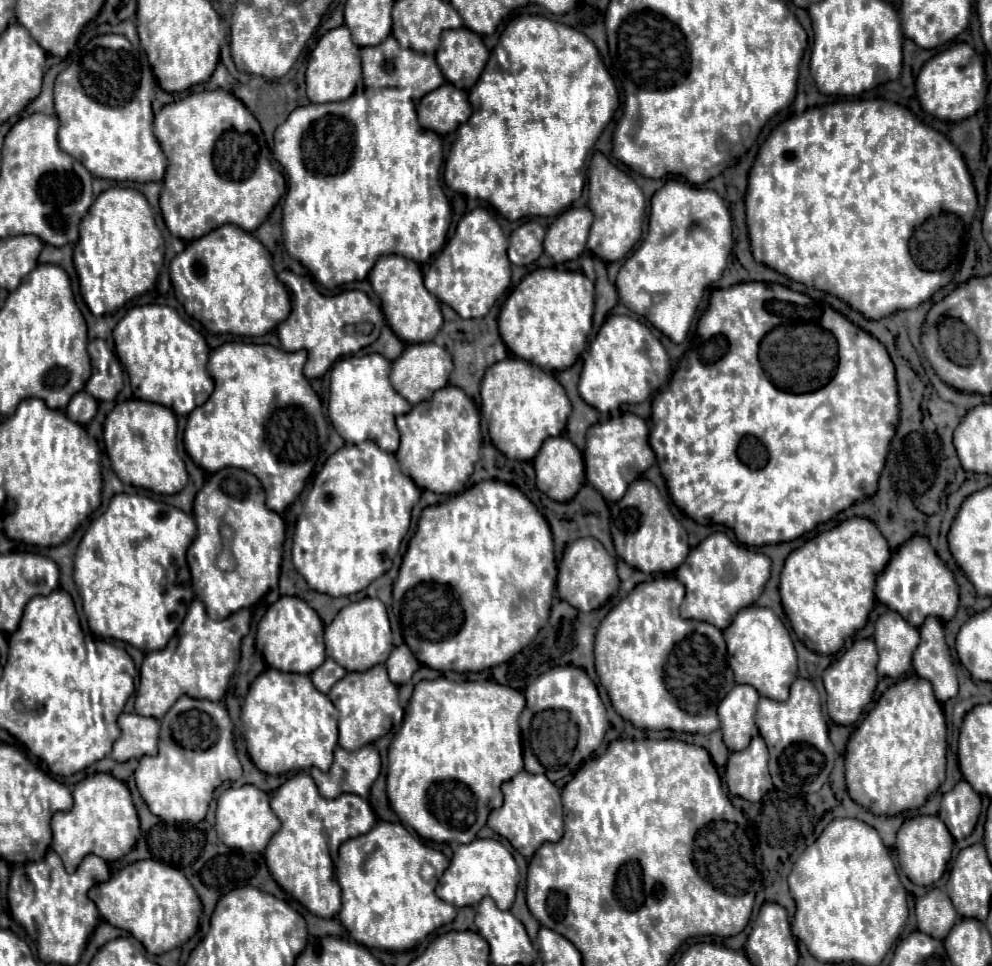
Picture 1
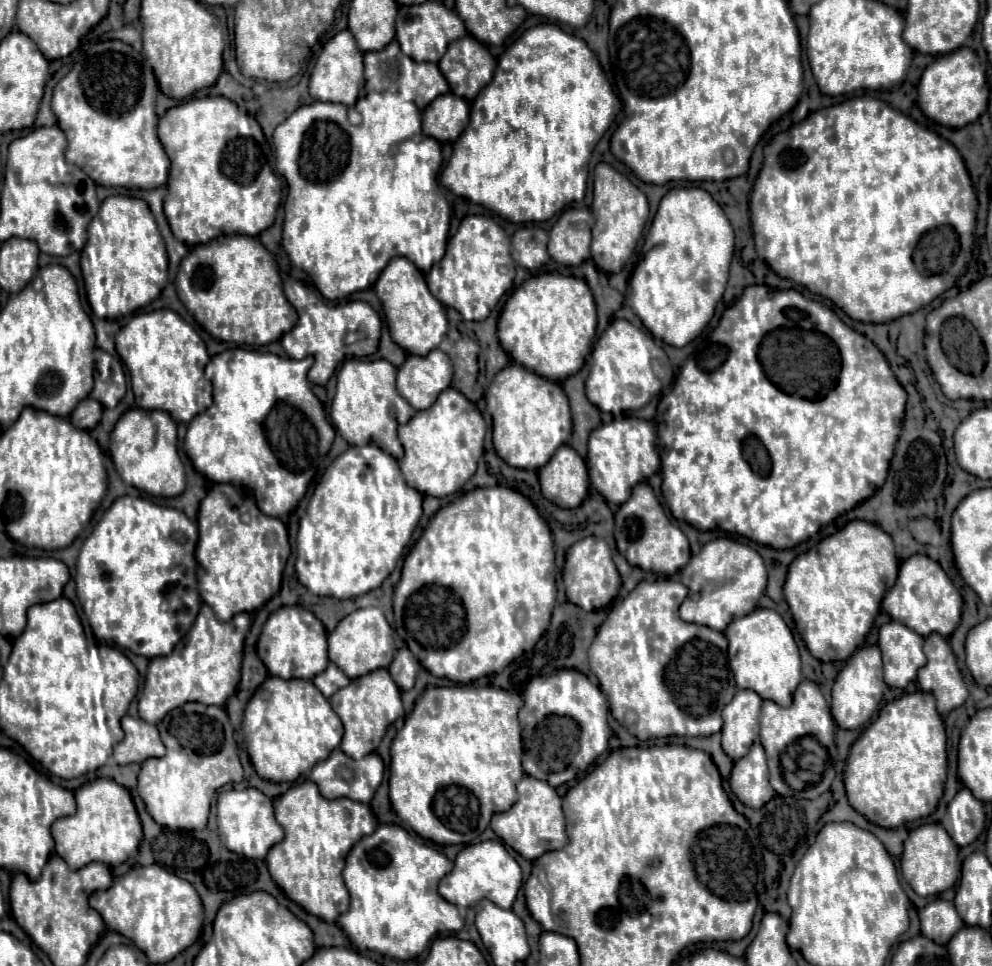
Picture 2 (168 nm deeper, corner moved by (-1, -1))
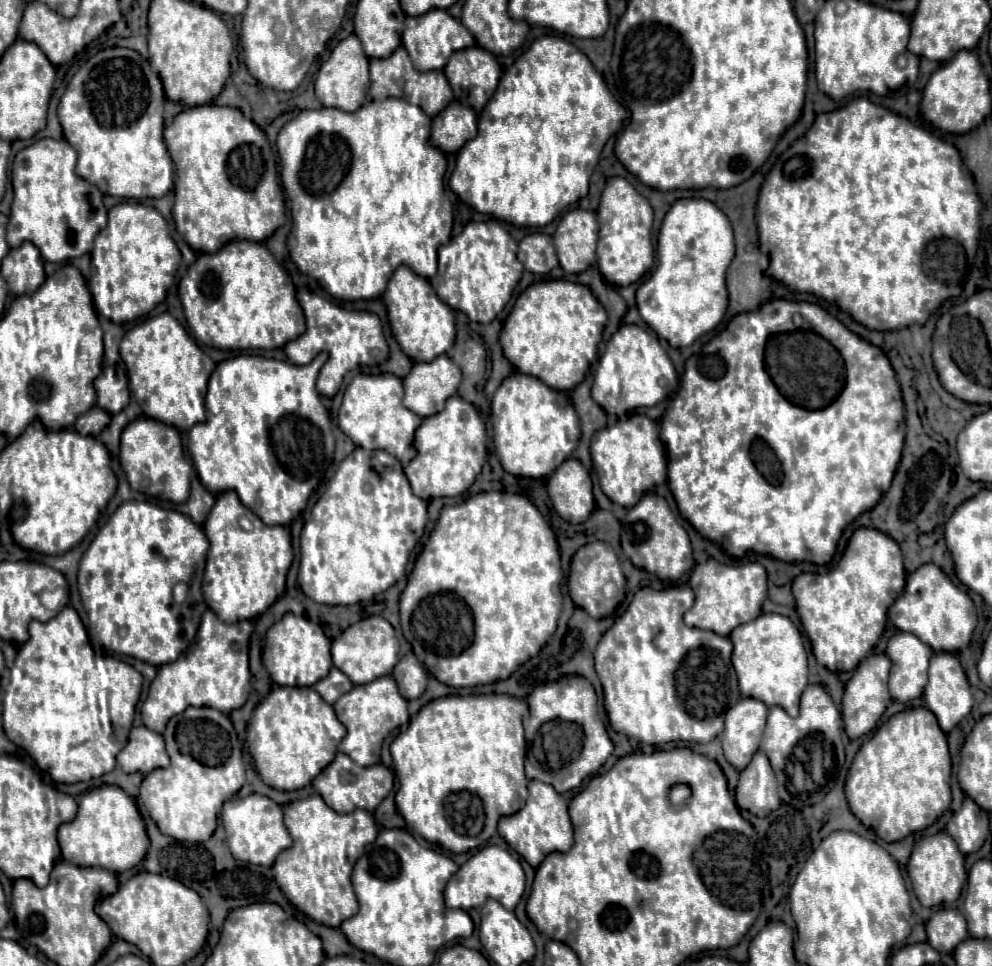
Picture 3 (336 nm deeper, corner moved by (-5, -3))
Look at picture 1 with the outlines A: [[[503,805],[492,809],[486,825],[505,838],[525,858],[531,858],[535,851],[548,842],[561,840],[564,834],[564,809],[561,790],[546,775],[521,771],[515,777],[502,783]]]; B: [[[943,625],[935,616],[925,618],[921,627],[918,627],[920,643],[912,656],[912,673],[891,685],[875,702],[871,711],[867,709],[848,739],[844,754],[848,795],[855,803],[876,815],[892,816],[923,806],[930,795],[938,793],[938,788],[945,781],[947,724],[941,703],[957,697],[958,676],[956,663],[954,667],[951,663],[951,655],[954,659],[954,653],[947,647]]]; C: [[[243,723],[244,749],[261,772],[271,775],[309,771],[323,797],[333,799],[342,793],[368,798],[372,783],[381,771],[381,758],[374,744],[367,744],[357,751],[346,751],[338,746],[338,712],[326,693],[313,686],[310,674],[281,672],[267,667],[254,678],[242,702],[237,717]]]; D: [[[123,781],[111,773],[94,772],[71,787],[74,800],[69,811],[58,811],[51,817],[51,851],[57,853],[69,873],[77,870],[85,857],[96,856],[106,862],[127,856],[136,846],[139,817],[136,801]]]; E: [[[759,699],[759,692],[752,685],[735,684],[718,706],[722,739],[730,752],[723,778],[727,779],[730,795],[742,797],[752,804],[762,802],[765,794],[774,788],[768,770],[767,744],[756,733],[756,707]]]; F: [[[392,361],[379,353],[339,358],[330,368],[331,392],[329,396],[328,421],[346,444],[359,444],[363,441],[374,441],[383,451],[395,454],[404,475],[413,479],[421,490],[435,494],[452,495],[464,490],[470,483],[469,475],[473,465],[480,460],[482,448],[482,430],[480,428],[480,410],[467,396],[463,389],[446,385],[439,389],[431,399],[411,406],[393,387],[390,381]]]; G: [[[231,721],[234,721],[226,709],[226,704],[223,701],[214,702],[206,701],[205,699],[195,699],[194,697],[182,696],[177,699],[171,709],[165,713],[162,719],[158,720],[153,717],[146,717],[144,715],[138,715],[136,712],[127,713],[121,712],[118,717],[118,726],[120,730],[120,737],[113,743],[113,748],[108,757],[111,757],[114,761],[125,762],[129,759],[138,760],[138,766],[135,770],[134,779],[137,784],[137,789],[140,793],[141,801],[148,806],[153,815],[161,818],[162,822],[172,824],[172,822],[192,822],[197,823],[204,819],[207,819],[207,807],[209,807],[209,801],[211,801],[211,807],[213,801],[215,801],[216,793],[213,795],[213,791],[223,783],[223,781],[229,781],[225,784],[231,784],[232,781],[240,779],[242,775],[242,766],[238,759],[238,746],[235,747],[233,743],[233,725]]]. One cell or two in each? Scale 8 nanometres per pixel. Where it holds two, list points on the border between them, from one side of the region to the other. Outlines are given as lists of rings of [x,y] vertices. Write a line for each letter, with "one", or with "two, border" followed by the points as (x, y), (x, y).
A: one
B: two, border (912, 673), (925, 678), (932, 686), (934, 696), (941, 702)
C: two, border (338, 746), (334, 749), (332, 763), (327, 769), (324, 771), (314, 766), (309, 771)
D: one
E: two, border (755, 732), (744, 748), (730, 752)
F: two, border (412, 406), (407, 412), (400, 414), (395, 419), (399, 443), (394, 453)
G: two, border (160, 720), (156, 753), (154, 755), (140, 756), (137, 759)

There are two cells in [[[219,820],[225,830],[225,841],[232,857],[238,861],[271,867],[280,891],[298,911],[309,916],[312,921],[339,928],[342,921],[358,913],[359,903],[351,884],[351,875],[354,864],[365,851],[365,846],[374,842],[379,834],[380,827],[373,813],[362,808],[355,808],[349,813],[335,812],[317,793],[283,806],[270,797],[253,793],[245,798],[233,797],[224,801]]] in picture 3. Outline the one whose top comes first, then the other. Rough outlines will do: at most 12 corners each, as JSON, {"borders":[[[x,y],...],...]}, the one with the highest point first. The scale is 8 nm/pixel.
{"borders":[[[253,793],[219,820],[238,861],[272,867],[291,846],[283,807]],[[317,793],[282,807],[271,867],[298,911],[339,928],[352,871],[380,827]]]}

